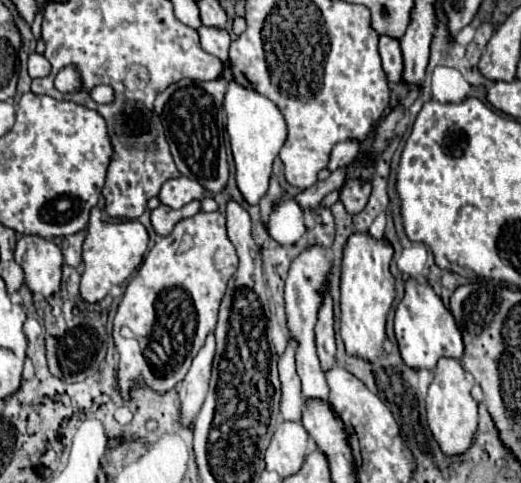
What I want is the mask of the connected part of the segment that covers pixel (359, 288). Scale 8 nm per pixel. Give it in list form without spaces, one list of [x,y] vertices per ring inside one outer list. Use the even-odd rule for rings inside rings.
[[[368,234],[350,236],[344,248],[342,278],[340,278],[340,336],[346,346],[346,354],[374,362],[384,352],[386,340],[386,314],[394,302],[394,278],[390,274],[392,246],[386,240],[374,240]]]

